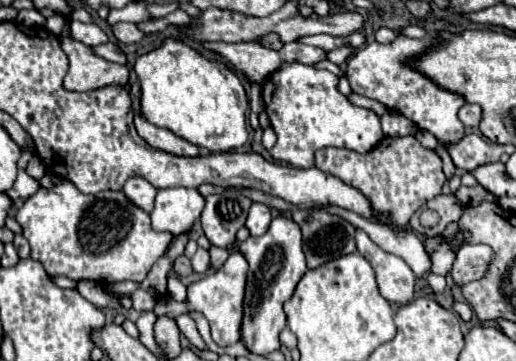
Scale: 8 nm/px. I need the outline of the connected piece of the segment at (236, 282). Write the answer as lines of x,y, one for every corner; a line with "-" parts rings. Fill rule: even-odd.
233,251
229,259
223,263
221,269
205,275
203,279
191,283
187,287
187,299
175,301
173,297
161,297
155,303
155,315
167,315
167,317
179,317
183,313
203,313
211,325
211,337
219,345
231,345
239,341
239,325
243,323
243,293
245,293
245,281
247,281
247,261
239,251

